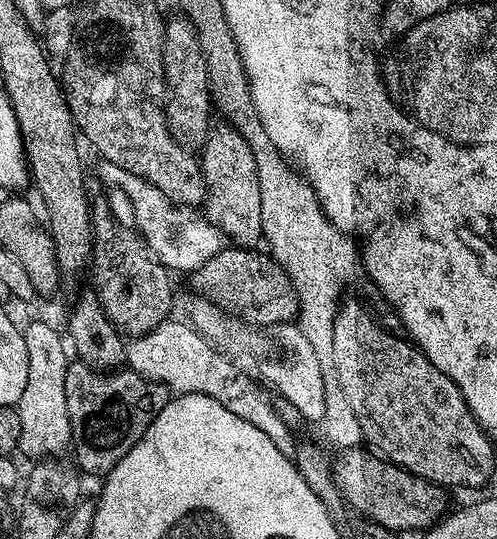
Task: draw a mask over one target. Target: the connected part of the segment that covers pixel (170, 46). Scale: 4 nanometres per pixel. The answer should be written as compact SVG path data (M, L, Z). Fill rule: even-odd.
M173 16L165 22L165 39L161 45L163 81L167 87L167 97L163 102L165 119L169 130L179 145L186 148L200 148L205 145L211 121L211 95L209 92L209 73L207 60L201 47L201 35L195 24L184 16Z

